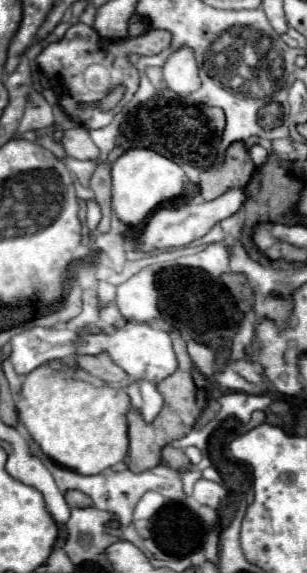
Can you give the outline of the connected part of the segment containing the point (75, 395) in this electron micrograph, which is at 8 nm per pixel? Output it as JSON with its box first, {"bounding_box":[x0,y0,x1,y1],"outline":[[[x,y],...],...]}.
{"bounding_box":[16,366,130,476],"outline":[[[42,366],[26,376],[16,400],[18,420],[28,430],[30,438],[40,446],[40,450],[52,462],[84,476],[100,474],[102,470],[122,462],[128,454],[128,428],[124,424],[124,412],[128,412],[128,408],[130,400],[122,388],[92,388],[92,384],[78,378],[68,378],[66,374],[48,366]]]}

